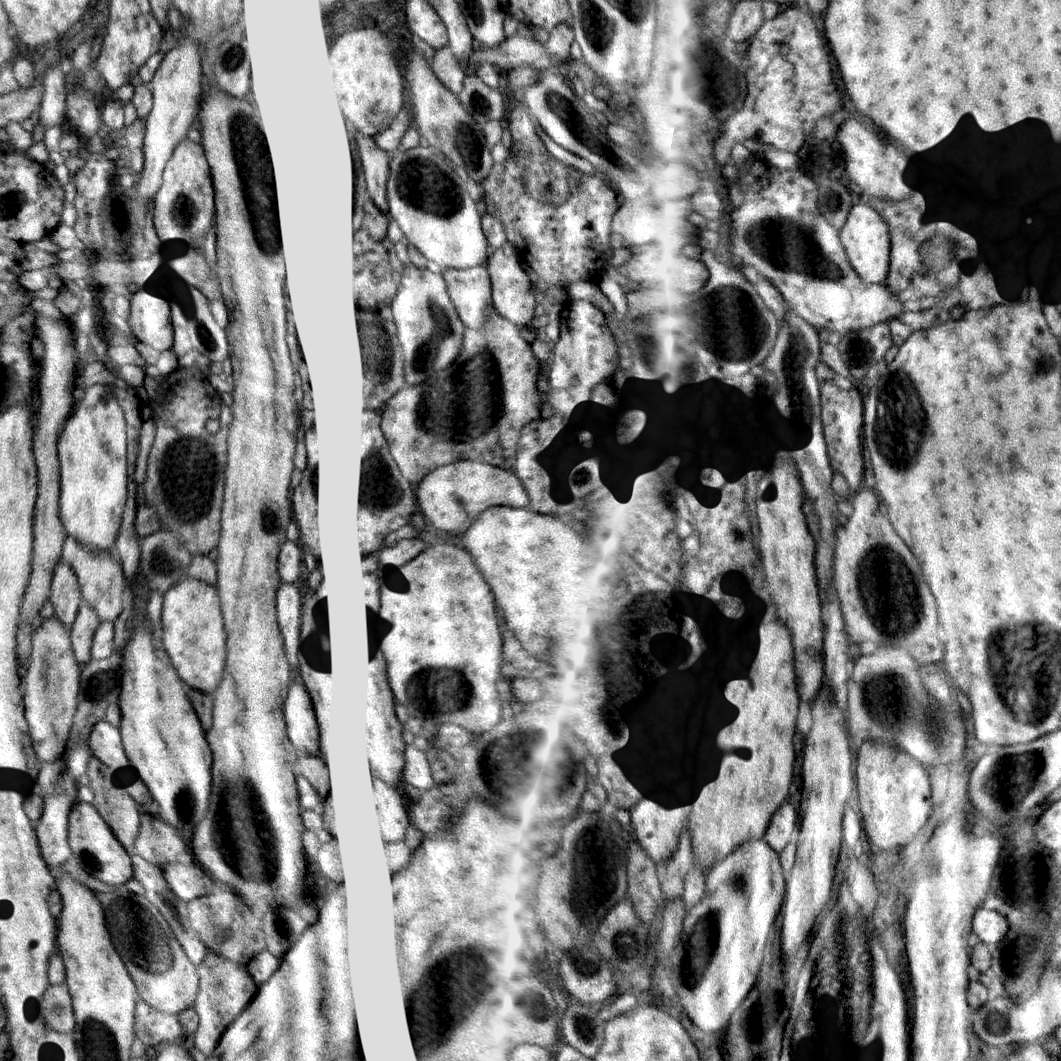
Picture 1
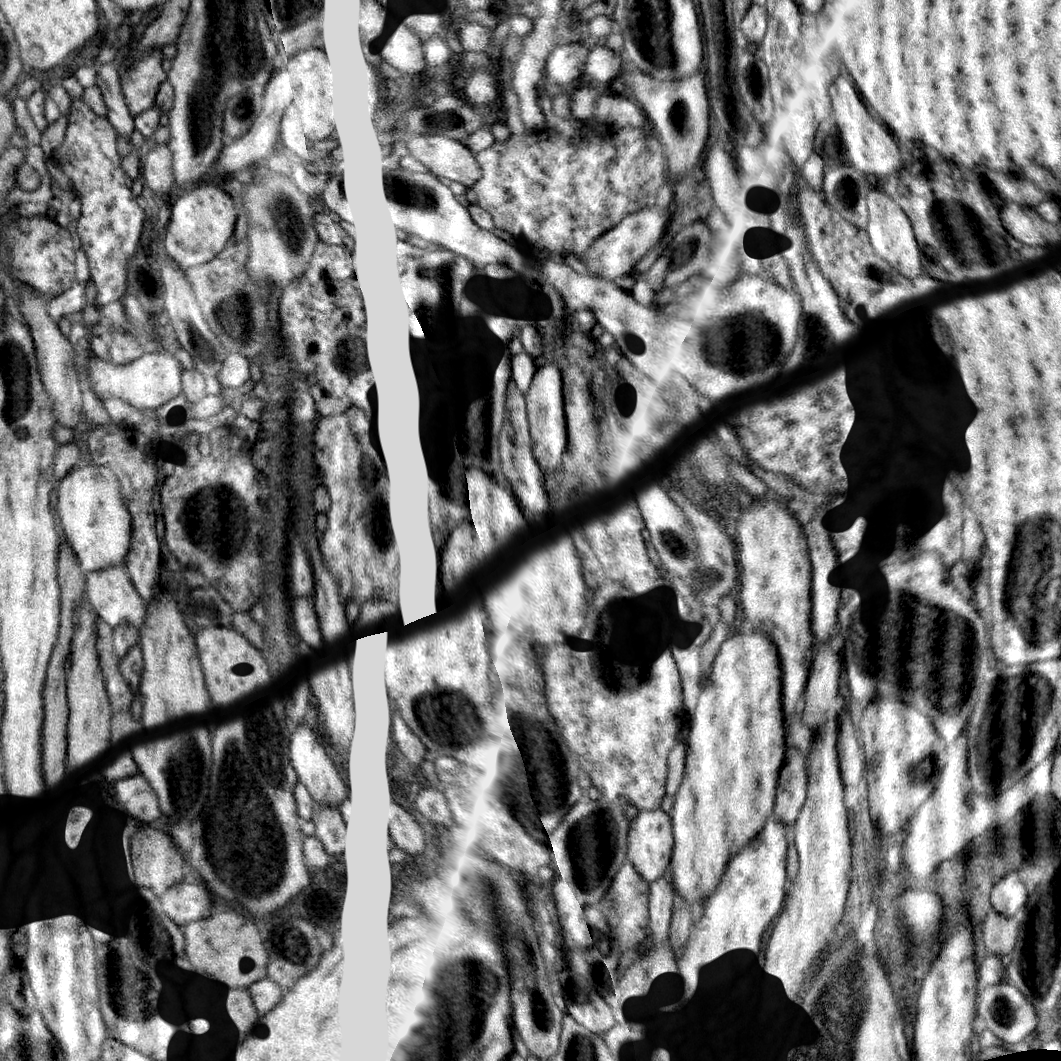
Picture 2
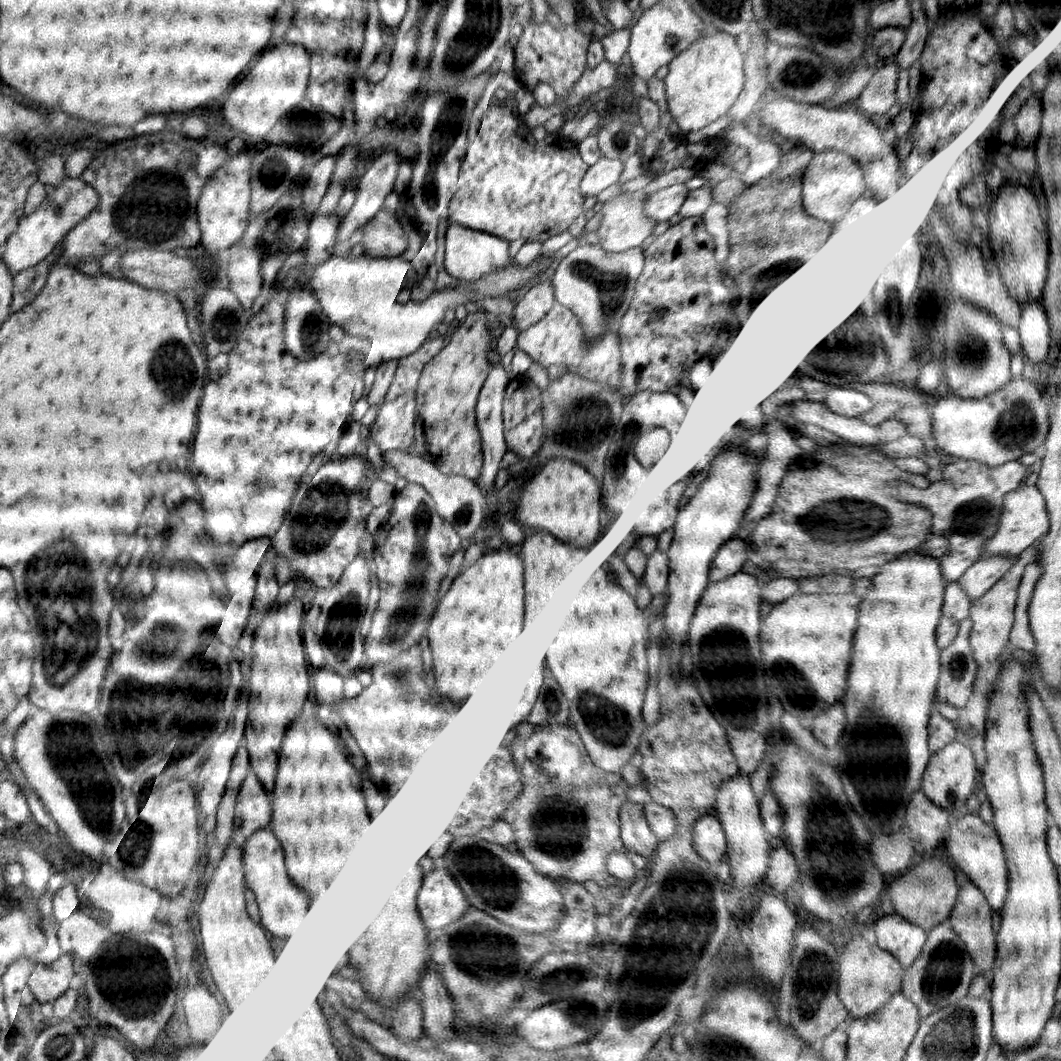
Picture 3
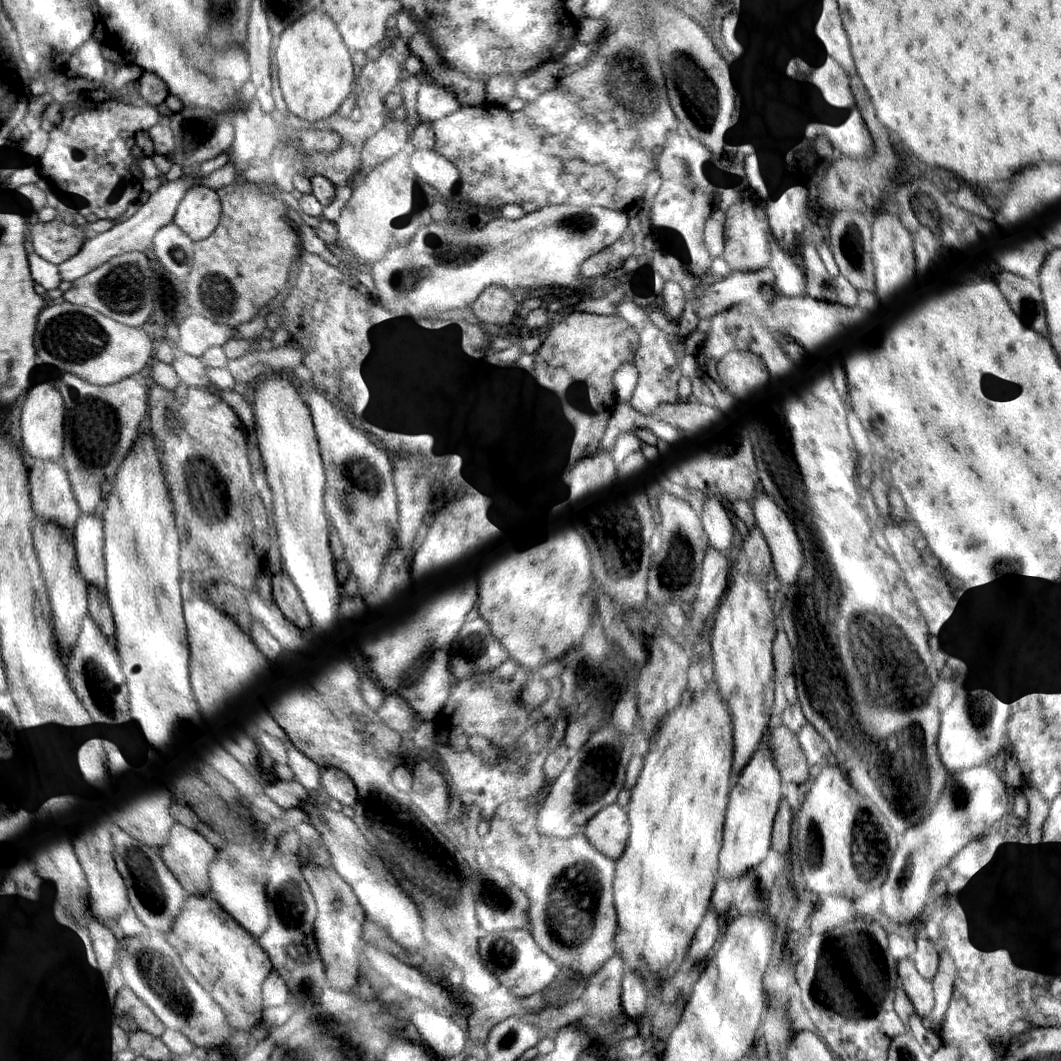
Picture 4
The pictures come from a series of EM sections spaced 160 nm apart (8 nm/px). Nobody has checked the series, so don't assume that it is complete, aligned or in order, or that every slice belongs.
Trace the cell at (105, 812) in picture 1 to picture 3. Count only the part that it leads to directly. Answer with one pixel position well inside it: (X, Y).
(971, 922)

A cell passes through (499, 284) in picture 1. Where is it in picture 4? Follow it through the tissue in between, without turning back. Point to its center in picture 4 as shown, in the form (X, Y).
(494, 306)

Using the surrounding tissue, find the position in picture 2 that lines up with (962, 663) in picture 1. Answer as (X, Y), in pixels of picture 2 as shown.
(987, 573)

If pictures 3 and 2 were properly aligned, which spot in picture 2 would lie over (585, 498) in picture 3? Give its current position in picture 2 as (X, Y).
(450, 571)

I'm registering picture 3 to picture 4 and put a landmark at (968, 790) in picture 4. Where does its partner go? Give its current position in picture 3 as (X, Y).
(60, 744)

